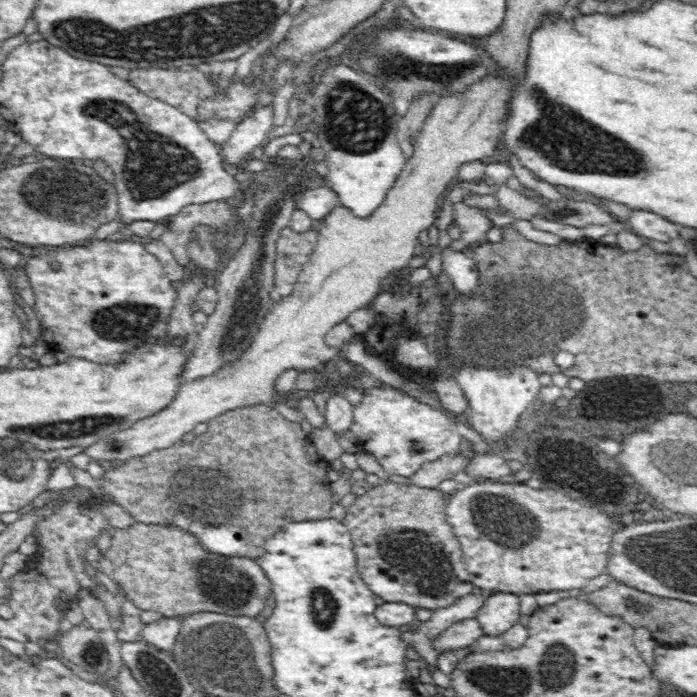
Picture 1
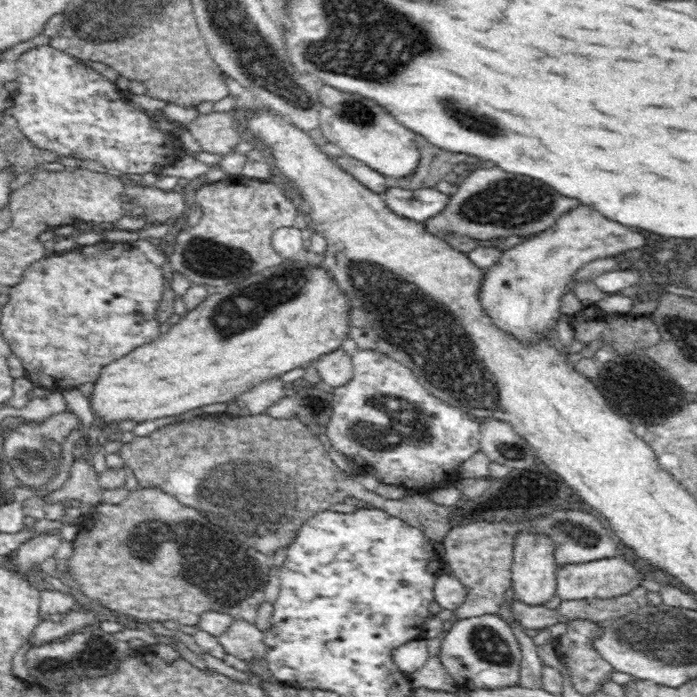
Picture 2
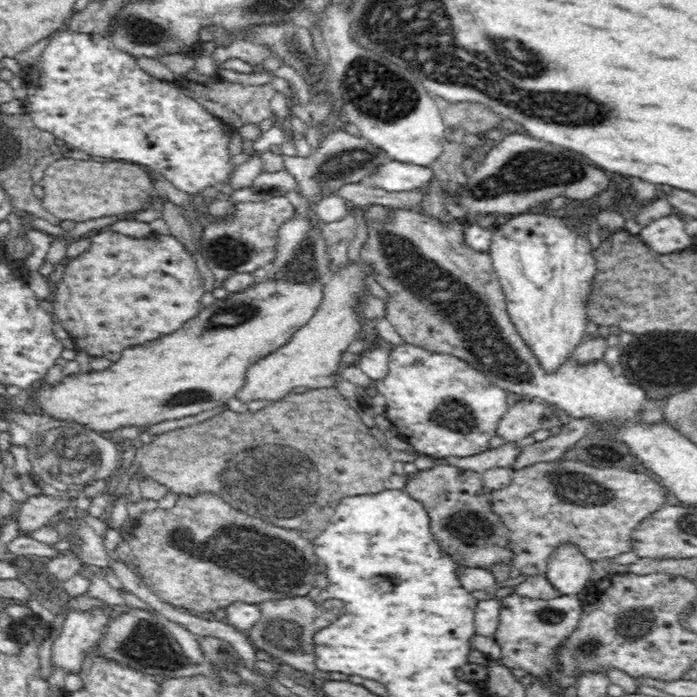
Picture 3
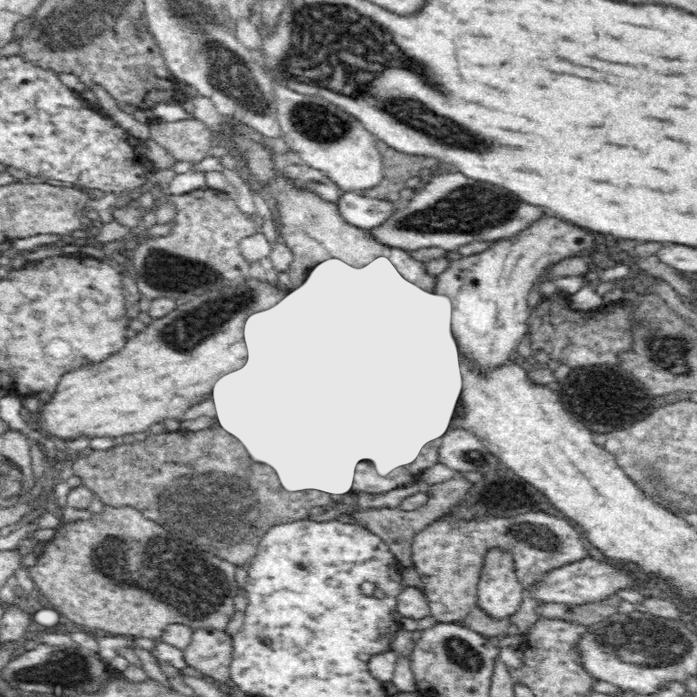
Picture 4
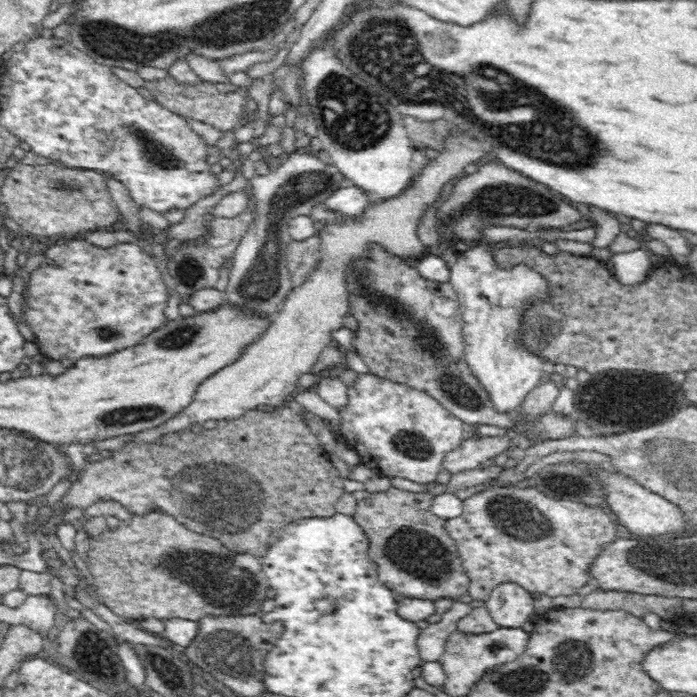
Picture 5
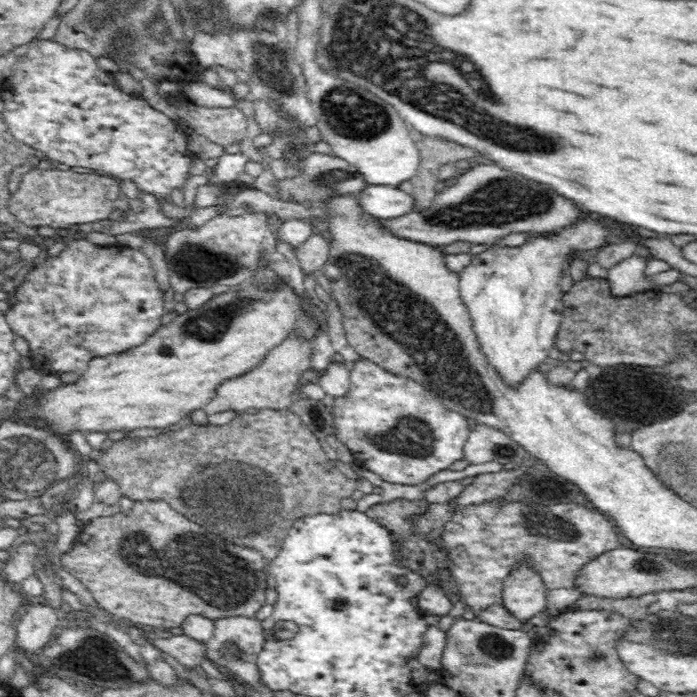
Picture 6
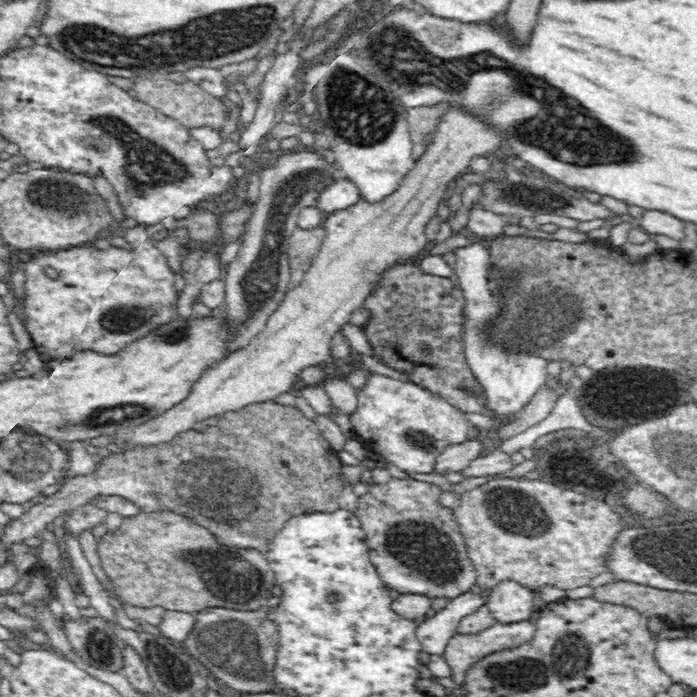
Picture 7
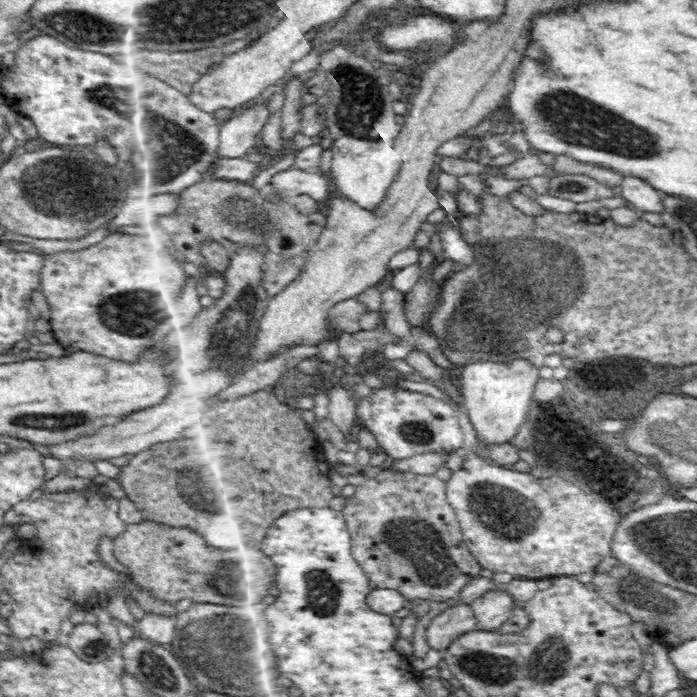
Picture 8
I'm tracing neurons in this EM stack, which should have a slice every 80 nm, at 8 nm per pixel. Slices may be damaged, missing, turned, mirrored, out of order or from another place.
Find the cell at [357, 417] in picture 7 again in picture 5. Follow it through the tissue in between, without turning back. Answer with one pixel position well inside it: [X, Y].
[377, 409]

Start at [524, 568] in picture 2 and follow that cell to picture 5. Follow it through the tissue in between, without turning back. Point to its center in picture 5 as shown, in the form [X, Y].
[511, 606]

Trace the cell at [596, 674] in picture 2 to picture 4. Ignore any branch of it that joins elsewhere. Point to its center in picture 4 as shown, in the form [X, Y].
[552, 670]

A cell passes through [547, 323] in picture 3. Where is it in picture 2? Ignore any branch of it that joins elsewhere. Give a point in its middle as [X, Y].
[522, 294]

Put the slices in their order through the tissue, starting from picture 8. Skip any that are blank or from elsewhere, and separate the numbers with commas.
8, 1, 7, 5, 3, 6, 4, 2

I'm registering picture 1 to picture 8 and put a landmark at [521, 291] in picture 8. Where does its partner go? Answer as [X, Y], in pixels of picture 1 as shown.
[528, 316]

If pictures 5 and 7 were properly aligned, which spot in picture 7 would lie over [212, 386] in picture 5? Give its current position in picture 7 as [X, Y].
[218, 379]

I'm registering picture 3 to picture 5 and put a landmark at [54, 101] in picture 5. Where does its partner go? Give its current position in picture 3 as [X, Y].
[81, 93]

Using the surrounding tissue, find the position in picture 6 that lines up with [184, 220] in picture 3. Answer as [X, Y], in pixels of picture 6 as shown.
[151, 233]

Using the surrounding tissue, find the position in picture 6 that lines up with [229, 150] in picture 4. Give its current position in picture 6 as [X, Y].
[265, 140]

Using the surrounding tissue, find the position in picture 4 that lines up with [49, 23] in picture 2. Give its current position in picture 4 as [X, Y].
[11, 36]

